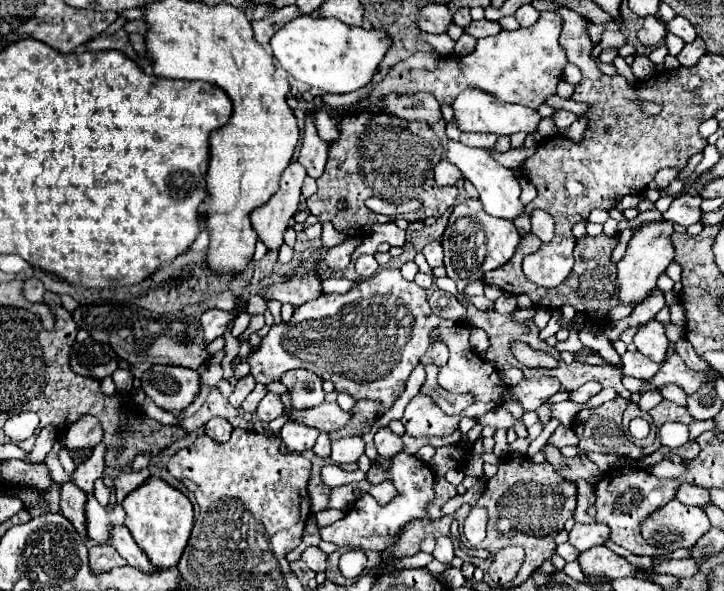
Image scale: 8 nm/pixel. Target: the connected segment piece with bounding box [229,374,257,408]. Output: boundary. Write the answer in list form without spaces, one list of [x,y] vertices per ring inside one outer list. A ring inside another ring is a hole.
[[[249,374],[249,376],[245,376],[245,378],[241,378],[239,382],[237,382],[237,386],[235,386],[235,390],[233,390],[233,394],[229,396],[229,402],[235,406],[235,408],[241,408],[241,404],[243,404],[243,400],[247,398],[247,394],[255,388],[255,378]]]

